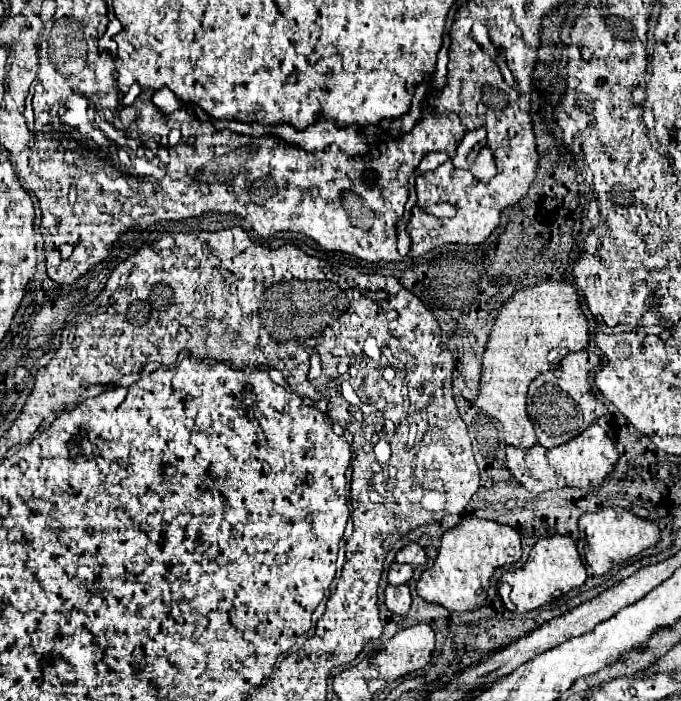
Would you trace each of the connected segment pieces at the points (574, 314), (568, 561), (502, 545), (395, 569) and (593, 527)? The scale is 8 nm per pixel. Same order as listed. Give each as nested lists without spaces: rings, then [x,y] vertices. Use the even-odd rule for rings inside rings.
[[[541,281],[533,287],[521,287],[513,293],[513,297],[501,305],[497,319],[493,323],[487,349],[483,353],[483,373],[479,381],[479,409],[485,415],[491,415],[497,419],[503,429],[505,429],[505,443],[515,445],[521,449],[527,449],[535,445],[537,437],[533,431],[533,423],[527,417],[525,411],[525,397],[527,397],[527,387],[529,383],[543,371],[555,367],[567,353],[581,351],[589,343],[589,325],[579,309],[577,303],[577,293],[571,285],[559,283],[559,281]]]
[[[551,535],[551,537],[537,539],[525,565],[503,573],[503,581],[507,581],[511,585],[509,597],[515,603],[517,613],[533,611],[545,603],[551,603],[557,595],[583,585],[585,579],[587,579],[587,573],[581,563],[581,557],[577,553],[575,541],[571,537],[563,537],[563,535]]]
[[[463,519],[441,537],[441,547],[435,563],[425,569],[417,581],[417,593],[429,601],[447,607],[449,611],[467,611],[481,607],[489,589],[491,573],[521,557],[521,539],[503,523],[491,519]]]
[[[393,561],[393,563],[389,565],[389,571],[387,571],[387,579],[389,579],[391,585],[407,583],[407,581],[411,579],[411,575],[413,575],[413,567],[411,567],[411,565],[405,565],[405,563],[399,565],[397,561]]]
[[[607,507],[595,513],[585,513],[579,519],[579,529],[585,535],[585,561],[595,575],[605,575],[611,567],[625,563],[629,557],[637,555],[647,547],[653,547],[659,541],[657,523],[637,517],[629,509],[619,507]]]

